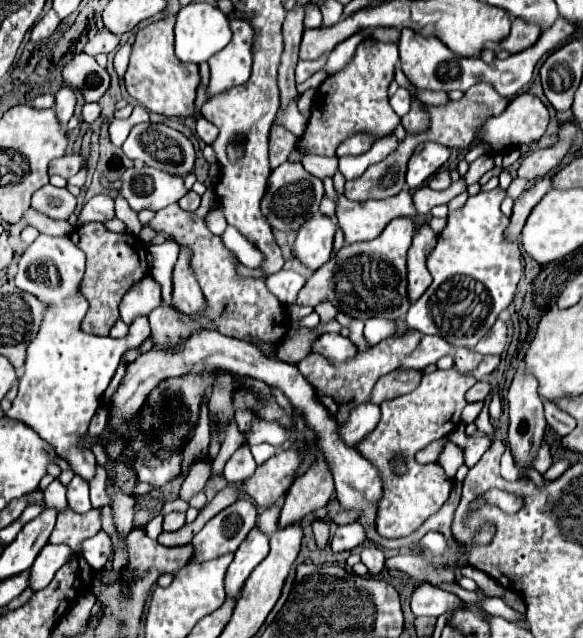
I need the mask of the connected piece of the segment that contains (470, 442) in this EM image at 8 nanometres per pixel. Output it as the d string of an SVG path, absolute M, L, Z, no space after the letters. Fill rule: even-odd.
M465 424L457 426L451 434L449 434L449 440L455 442L461 450L463 450L463 460L465 460L465 466L473 466L475 462L479 462L479 458L487 452L491 440L487 436L467 436L465 434Z

